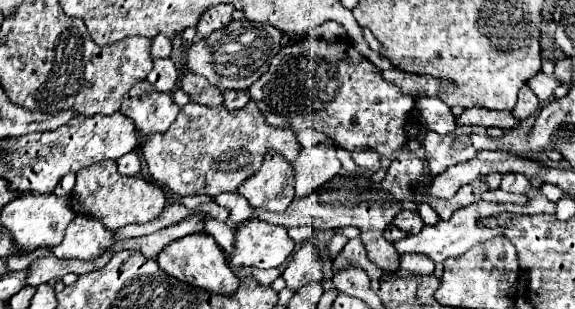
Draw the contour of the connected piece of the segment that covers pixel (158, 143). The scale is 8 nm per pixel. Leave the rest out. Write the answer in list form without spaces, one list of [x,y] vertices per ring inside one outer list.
[[[250,100],[240,110],[224,110],[224,106],[208,108],[200,104],[186,104],[174,124],[164,134],[150,134],[142,146],[144,160],[148,164],[150,176],[164,188],[168,188],[174,194],[186,196],[186,194],[208,194],[216,196],[222,192],[236,192],[238,186],[250,178],[262,164],[266,146],[272,146],[278,154],[284,154],[286,160],[294,160],[300,154],[300,144],[290,128],[274,128],[266,124],[264,114],[258,110],[258,106]]]

